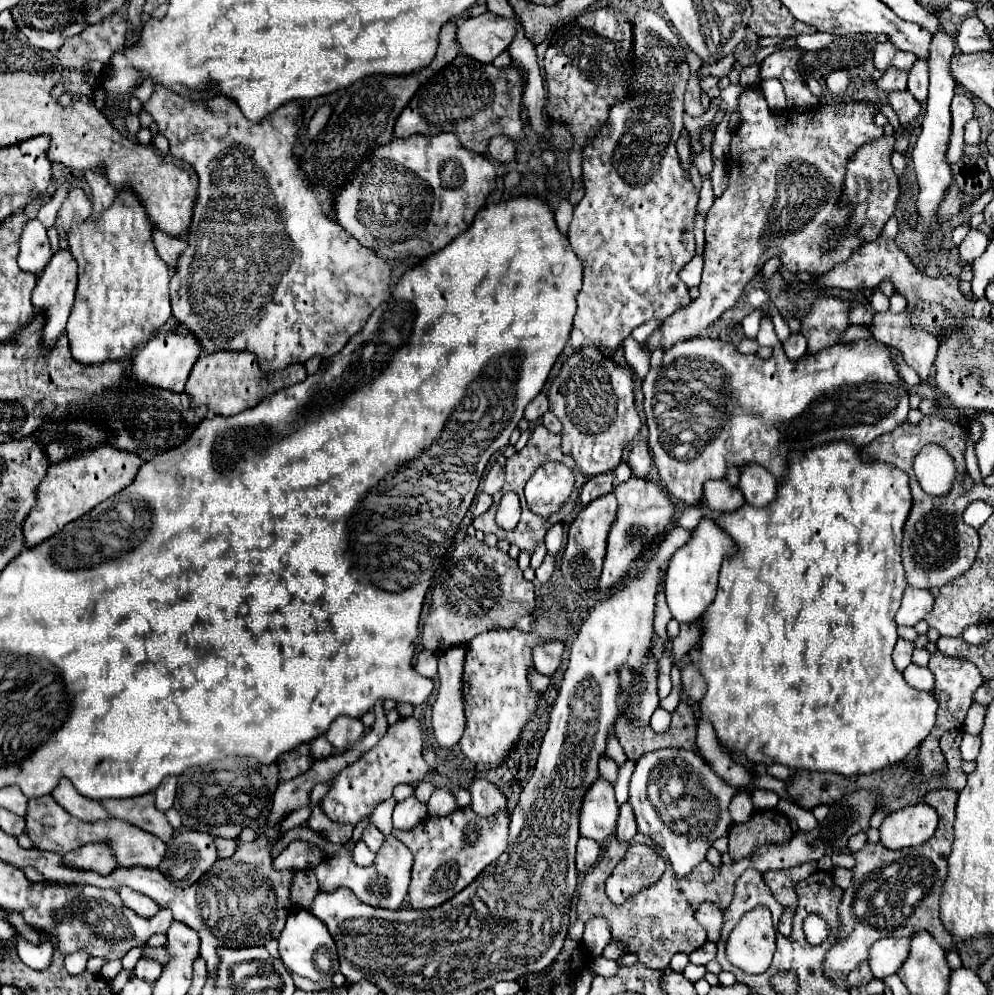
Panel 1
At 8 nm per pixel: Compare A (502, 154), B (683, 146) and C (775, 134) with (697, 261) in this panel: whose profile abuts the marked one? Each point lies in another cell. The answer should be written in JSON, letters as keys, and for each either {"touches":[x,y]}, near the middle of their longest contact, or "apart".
{"A":"apart","B":"apart","C":{"touches":[703,267]}}

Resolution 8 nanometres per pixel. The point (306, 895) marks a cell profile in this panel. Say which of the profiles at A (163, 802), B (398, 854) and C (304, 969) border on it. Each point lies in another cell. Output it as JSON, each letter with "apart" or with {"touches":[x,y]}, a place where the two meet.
{"A":"apart","B":{"touches":[316,879]},"C":{"touches":[301,907]}}

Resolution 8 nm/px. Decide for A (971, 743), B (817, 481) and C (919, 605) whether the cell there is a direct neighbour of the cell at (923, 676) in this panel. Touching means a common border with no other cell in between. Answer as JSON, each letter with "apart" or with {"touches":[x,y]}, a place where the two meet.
{"A":"apart","B":{"touches":[912,686]},"C":"apart"}

